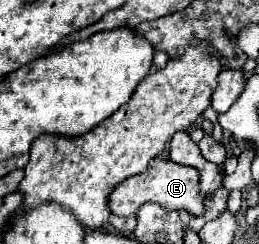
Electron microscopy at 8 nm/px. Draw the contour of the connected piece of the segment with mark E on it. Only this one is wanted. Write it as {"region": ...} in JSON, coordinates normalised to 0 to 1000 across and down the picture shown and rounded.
{"region":[[[598,643],[568,709],[506,725],[506,742],[475,742],[475,758],[459,758],[444,791],[429,791],[429,865],[467,889],[529,881],[552,832],[606,832],[629,857],[676,857],[676,865],[714,857],[745,889],[776,889],[792,873],[792,791],[776,791],[768,775],[768,701],[737,676],[691,676],[653,652]]]}

